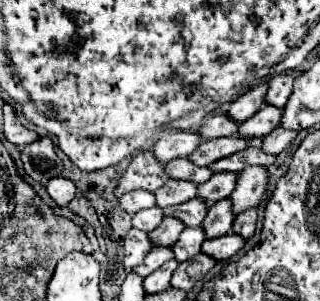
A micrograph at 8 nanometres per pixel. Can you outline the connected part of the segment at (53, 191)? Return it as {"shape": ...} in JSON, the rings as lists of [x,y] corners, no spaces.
{"shape":[[[53,177],[45,187],[47,187],[47,193],[51,195],[51,199],[59,207],[69,205],[69,201],[73,201],[73,197],[77,195],[75,183],[71,179],[67,179],[67,177]]]}

